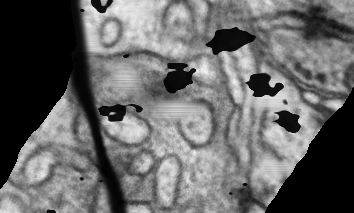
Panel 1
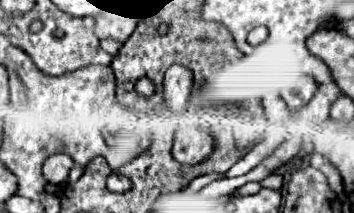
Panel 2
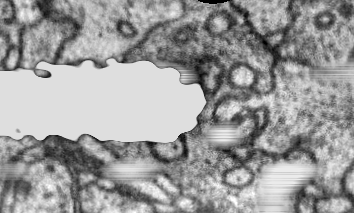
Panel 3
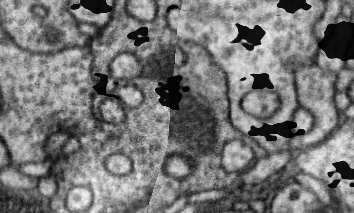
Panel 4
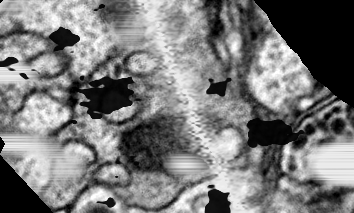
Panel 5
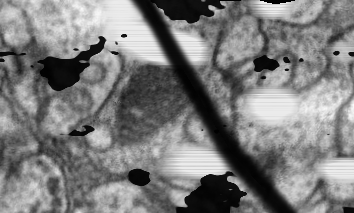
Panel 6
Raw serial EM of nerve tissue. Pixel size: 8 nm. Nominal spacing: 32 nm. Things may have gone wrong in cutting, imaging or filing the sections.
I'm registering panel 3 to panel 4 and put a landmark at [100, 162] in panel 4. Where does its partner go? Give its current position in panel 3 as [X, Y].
[255, 177]

